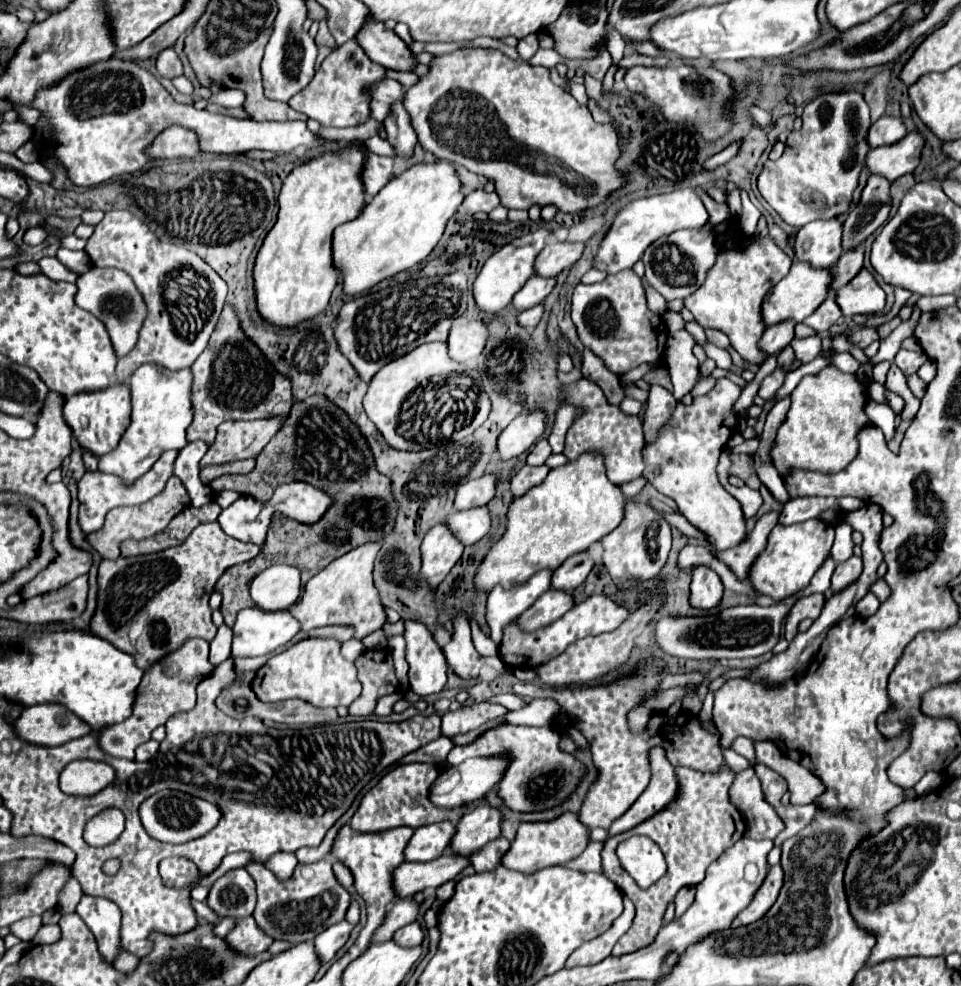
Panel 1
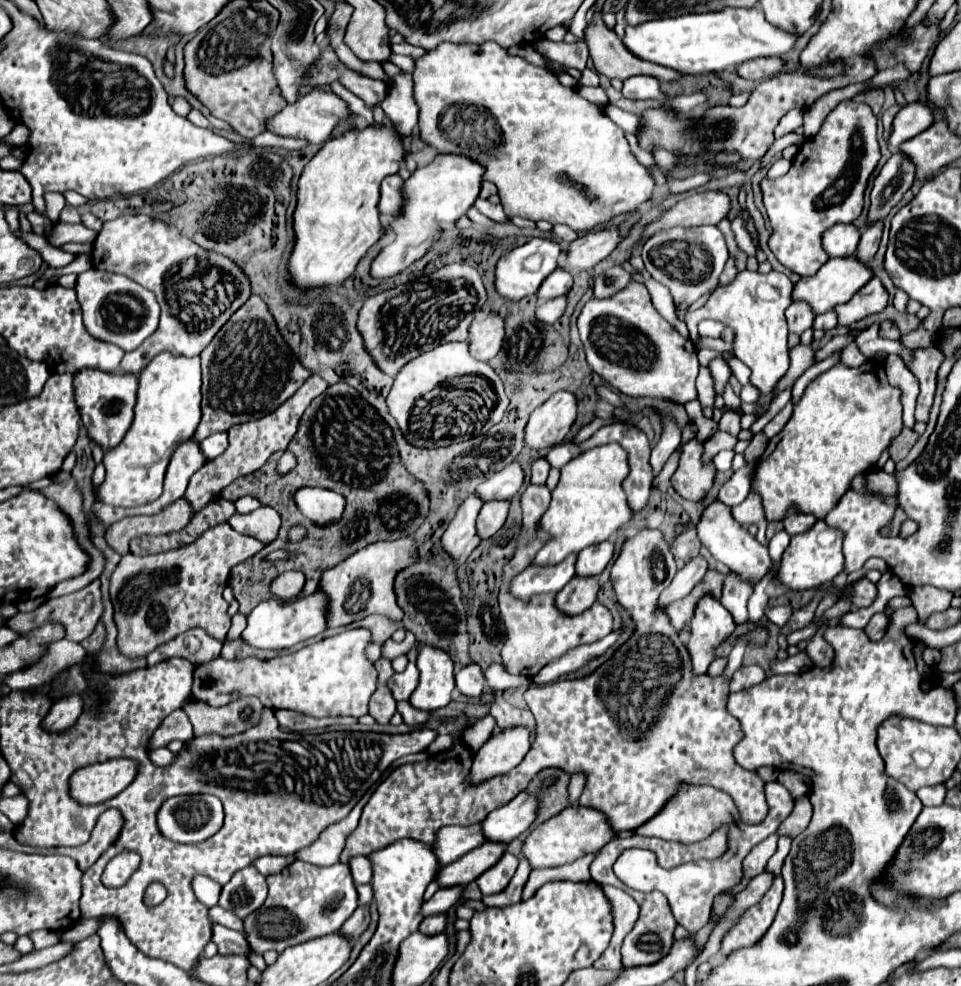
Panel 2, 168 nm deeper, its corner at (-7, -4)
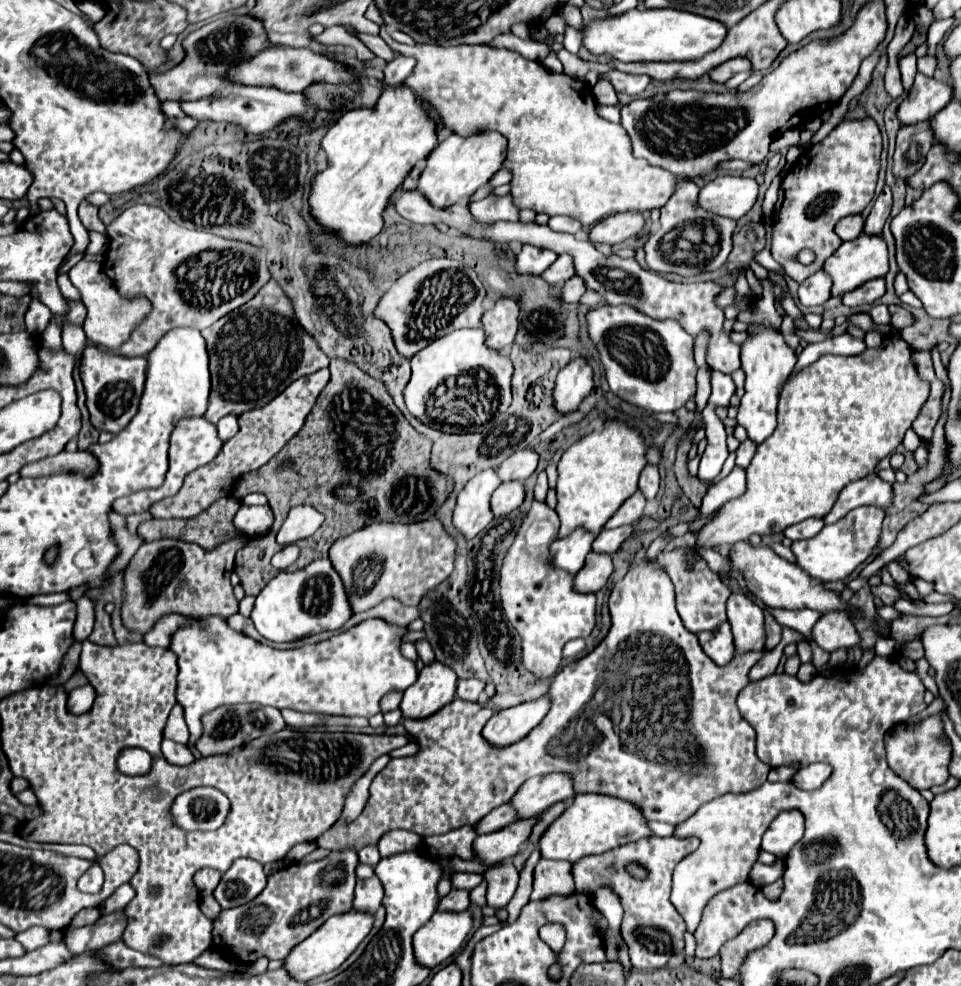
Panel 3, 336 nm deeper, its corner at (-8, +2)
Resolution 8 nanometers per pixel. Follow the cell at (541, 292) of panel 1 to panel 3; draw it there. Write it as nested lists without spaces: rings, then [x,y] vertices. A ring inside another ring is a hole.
[[[560,254],[558,260],[542,274],[542,280],[546,280],[548,284],[564,284],[574,274],[576,272],[574,272],[574,264],[572,264],[572,256]]]

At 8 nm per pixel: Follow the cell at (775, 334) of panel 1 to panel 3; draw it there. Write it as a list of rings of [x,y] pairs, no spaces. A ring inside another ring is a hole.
[[[818,270],[808,280],[804,280],[798,288],[798,300],[802,306],[820,306],[830,298],[830,286],[832,280],[826,276],[826,272]]]

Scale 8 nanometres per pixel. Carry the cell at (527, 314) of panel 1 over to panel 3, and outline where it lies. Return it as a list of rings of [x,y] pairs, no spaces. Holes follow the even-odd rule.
[[[578,276],[570,278],[570,280],[562,286],[562,296],[564,296],[564,302],[568,302],[568,304],[578,304],[584,292],[586,292],[586,284],[584,284]]]

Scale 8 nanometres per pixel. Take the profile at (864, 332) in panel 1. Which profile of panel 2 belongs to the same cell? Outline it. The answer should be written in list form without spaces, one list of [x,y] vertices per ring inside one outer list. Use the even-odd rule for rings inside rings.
[[[885,320],[885,322],[881,322],[879,336],[883,336],[883,338],[889,338],[889,340],[897,340],[901,334],[899,334],[899,328],[897,328],[897,326],[895,326],[891,320]]]

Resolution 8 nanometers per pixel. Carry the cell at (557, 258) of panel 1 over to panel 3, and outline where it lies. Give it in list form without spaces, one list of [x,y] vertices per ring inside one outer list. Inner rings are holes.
[[[622,212],[594,224],[588,232],[588,240],[614,246],[628,240],[630,236],[636,236],[642,230],[642,226],[644,216],[640,212]]]

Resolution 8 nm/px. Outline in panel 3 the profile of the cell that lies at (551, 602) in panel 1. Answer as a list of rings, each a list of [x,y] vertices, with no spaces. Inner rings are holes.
[[[590,552],[586,556],[586,564],[574,576],[574,588],[576,588],[576,592],[594,594],[606,584],[610,574],[612,574],[612,560],[610,560],[610,556]]]

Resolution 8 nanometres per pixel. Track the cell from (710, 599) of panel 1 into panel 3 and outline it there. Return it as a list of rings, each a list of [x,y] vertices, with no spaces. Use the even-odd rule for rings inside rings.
[[[728,620],[716,628],[716,632],[698,632],[696,634],[700,640],[700,646],[708,658],[712,658],[718,666],[724,666],[732,660],[734,656],[734,640],[730,632]]]

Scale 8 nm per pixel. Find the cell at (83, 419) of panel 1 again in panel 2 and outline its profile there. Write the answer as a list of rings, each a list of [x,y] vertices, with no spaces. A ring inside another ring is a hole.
[[[83,368],[75,374],[75,400],[81,414],[81,420],[89,432],[89,438],[95,440],[103,450],[115,448],[133,422],[133,408],[137,396],[135,374],[105,374],[101,370]]]

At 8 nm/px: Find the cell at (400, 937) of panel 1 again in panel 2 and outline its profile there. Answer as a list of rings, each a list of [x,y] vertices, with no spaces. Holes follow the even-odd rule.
[[[443,912],[443,914],[431,914],[431,916],[427,916],[427,918],[421,922],[419,930],[421,930],[423,934],[439,934],[439,932],[445,930],[445,924],[447,924],[447,914],[445,914],[445,912]]]

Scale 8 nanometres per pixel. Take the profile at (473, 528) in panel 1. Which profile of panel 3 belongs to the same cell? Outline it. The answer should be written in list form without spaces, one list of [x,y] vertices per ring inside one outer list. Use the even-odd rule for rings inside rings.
[[[510,482],[510,484],[500,484],[490,500],[494,518],[508,516],[512,510],[516,510],[524,500],[524,486],[522,482]]]

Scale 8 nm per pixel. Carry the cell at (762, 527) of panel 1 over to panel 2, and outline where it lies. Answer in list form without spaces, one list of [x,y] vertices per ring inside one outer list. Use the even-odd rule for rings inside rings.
[[[727,574],[727,582],[723,584],[723,598],[721,604],[729,610],[735,624],[747,622],[747,600],[753,592],[753,586],[739,582],[733,574]]]

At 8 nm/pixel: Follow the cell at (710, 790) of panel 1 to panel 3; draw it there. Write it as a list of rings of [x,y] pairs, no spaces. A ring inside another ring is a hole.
[[[648,836],[644,840],[636,840],[632,844],[624,844],[620,848],[612,848],[600,856],[584,856],[574,868],[574,882],[578,892],[594,892],[600,886],[610,886],[622,900],[624,920],[622,920],[622,938],[628,946],[630,962],[638,970],[658,970],[666,966],[666,962],[684,950],[684,932],[686,924],[682,916],[670,902],[670,878],[674,866],[698,848],[698,838],[674,838],[674,836]],[[630,862],[640,862],[650,870],[646,880],[632,878],[624,868]]]

